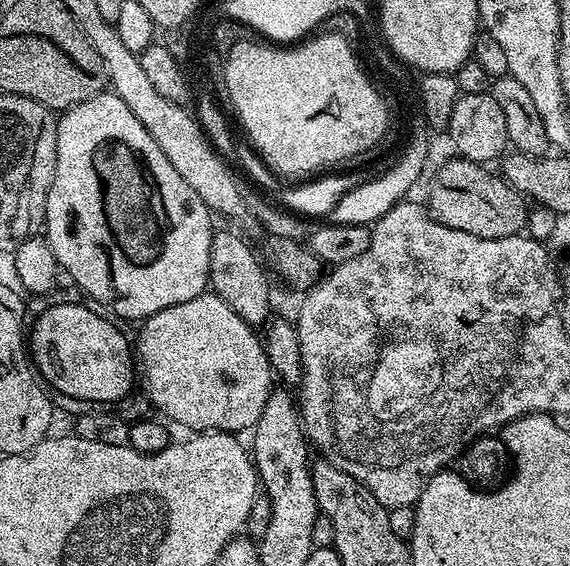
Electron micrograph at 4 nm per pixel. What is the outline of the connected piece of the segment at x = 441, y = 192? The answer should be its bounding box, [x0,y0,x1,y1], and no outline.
[428,158,530,240]

